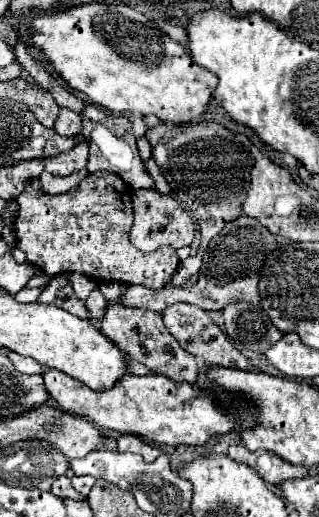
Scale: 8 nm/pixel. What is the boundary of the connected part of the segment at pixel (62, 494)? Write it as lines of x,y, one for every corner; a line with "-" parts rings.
62,476
62,478
58,478
54,484
52,484
52,492
58,496
58,498
72,498
72,500
82,500
82,496
72,488
72,484
70,484
70,480
66,478
66,476

